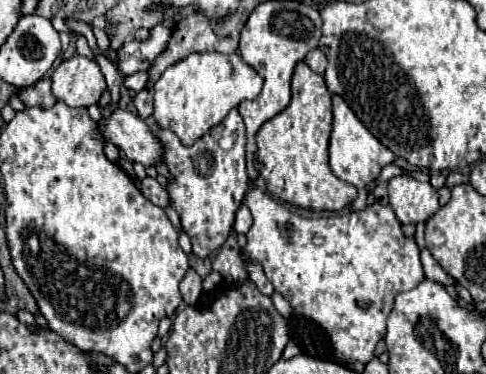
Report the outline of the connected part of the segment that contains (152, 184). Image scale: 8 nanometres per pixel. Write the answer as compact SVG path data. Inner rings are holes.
M146 177L146 179L142 179L140 181L140 191L142 191L142 195L146 197L146 199L150 199L154 205L158 205L158 207L168 207L172 201L170 201L170 197L168 197L168 191L166 191L166 187L164 185L160 185L156 179L152 179L152 177Z

